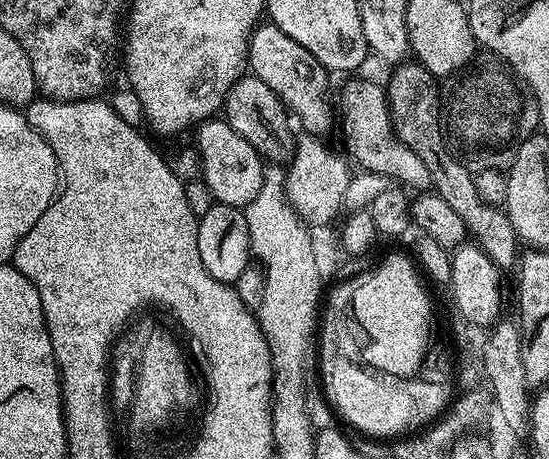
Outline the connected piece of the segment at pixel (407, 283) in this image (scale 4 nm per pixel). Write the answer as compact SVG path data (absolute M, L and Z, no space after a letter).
M389 255L374 271L362 270L357 299L353 299L353 303L357 303L357 319L361 319L365 331L373 335L365 359L377 363L377 367L385 367L385 371L413 371L413 367L417 367L421 347L425 347L425 319L435 318L435 309L421 284L422 276L414 260L410 256L409 259L405 255Z

